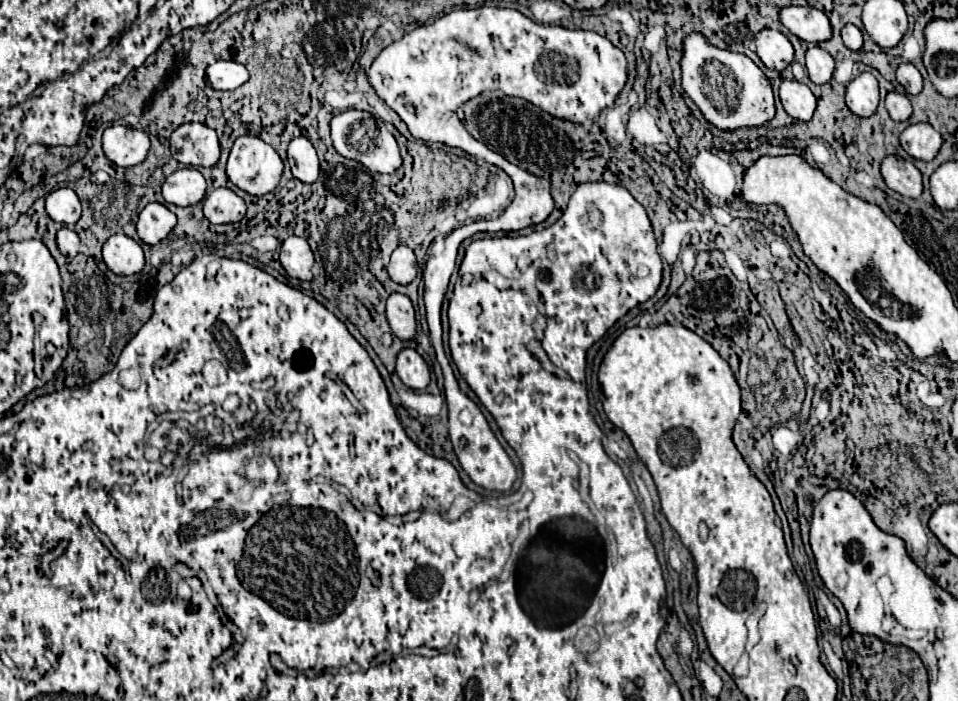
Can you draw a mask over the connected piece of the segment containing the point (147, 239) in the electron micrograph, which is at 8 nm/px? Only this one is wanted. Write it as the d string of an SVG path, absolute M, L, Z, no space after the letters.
M160 202L146 204L146 208L140 212L140 218L136 222L140 240L150 246L164 240L174 226L176 226L176 216Z

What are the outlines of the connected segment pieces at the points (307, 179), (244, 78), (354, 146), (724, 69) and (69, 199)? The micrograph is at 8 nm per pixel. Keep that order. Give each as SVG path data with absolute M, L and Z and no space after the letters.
M300 136L294 138L288 146L288 164L292 168L294 178L298 178L304 184L312 184L320 174L320 164L314 146L308 138Z
M216 60L206 68L206 78L214 90L236 90L238 86L248 82L250 74L246 66L234 60Z
M362 110L340 112L332 118L330 130L332 130L332 142L334 142L336 152L344 158L364 164L370 172L392 174L402 166L396 138L386 130L386 124L378 118L374 118L370 112L362 112Z
M688 34L684 40L682 88L718 130L758 128L776 116L774 92L766 74L748 56L718 50L700 34Z
M70 188L54 190L46 196L46 212L54 222L60 222L64 226L74 226L80 220L80 200Z

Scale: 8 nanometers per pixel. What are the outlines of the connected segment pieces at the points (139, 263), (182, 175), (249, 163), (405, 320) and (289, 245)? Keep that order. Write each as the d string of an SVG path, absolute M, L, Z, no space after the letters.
M126 234L110 236L102 246L102 258L118 276L132 276L144 268L144 252L140 244L136 244Z
M194 168L176 170L166 182L162 184L162 196L168 204L174 206L192 206L198 204L206 194L206 180Z
M240 136L228 156L226 174L232 184L252 196L272 192L282 176L282 160L258 136Z
M392 294L386 302L386 316L390 322L392 332L408 342L414 340L416 336L416 316L414 316L414 306L408 296L404 294Z
M290 236L282 242L280 264L284 266L288 276L292 276L296 280L312 280L314 254L304 238Z

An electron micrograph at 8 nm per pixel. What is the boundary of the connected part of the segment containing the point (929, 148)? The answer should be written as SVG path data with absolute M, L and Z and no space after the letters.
M912 124L900 134L900 144L912 158L930 162L938 154L942 138L930 124Z

